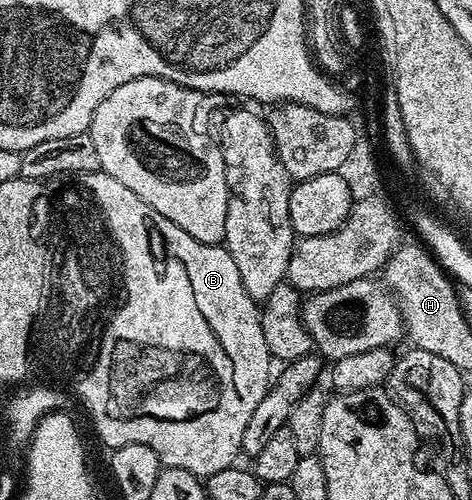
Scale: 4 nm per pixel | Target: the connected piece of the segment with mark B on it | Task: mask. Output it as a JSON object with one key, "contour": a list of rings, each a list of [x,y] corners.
{"contour":[[[103,171],[71,173],[65,177],[46,177],[43,181],[37,181],[36,197],[32,197],[32,205],[28,205],[28,221],[44,221],[42,233],[36,239],[36,243],[40,243],[42,253],[44,253],[44,264],[43,284],[40,285],[40,296],[36,302],[36,312],[32,314],[32,320],[29,321],[28,333],[25,333],[24,372],[20,375],[20,382],[43,383],[45,386],[59,387],[61,390],[67,391],[77,398],[80,396],[84,400],[85,407],[88,408],[89,415],[92,416],[92,425],[96,428],[96,433],[100,436],[101,443],[108,445],[107,448],[109,450],[120,449],[130,443],[142,443],[146,447],[150,447],[154,451],[154,455],[158,455],[161,466],[170,469],[185,469],[201,479],[206,479],[210,475],[214,475],[214,471],[233,468],[235,461],[232,460],[235,457],[239,458],[241,456],[242,434],[246,432],[246,423],[250,419],[250,415],[254,415],[254,407],[258,407],[258,403],[262,403],[262,399],[268,393],[268,386],[270,384],[268,361],[270,362],[270,354],[266,347],[266,339],[262,335],[260,309],[257,302],[252,301],[246,295],[246,287],[242,287],[242,275],[238,275],[238,267],[234,267],[234,259],[229,255],[223,244],[207,245],[190,235],[186,235],[186,231],[182,231],[182,227],[170,223],[170,219],[166,219],[166,215],[158,215],[158,211],[154,211],[154,207],[142,203],[142,199],[138,199],[138,195],[134,195],[134,191],[130,191],[130,187],[122,187],[122,183],[118,183],[118,179],[114,179],[109,173]]]}

